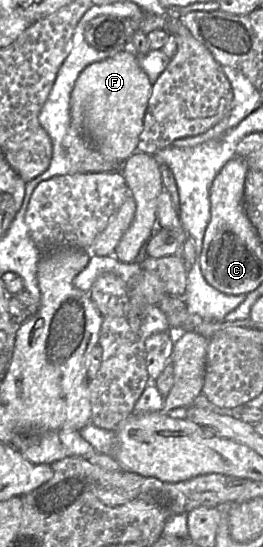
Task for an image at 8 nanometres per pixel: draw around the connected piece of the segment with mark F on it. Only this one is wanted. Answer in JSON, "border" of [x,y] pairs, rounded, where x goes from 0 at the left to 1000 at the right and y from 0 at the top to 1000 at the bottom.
{"border":[[[456,93],[430,104],[335,119],[293,143],[266,181],[270,225],[331,247],[369,274],[411,293],[471,296],[521,276],[548,212],[578,170],[578,154],[532,122],[521,102]]]}

